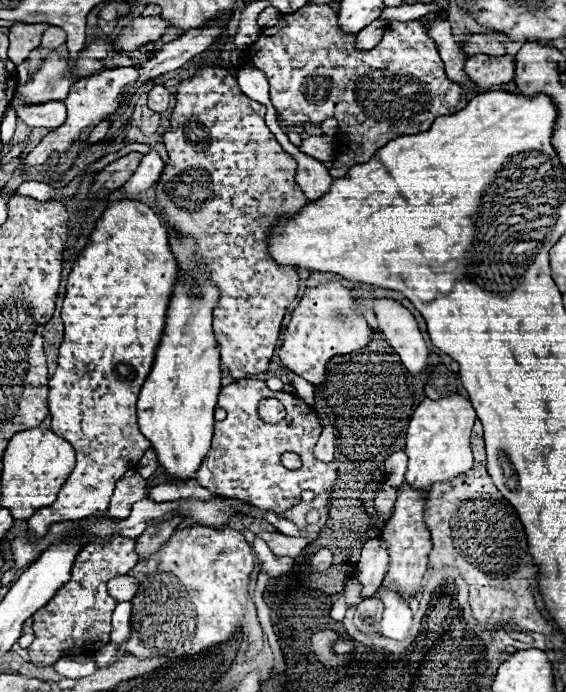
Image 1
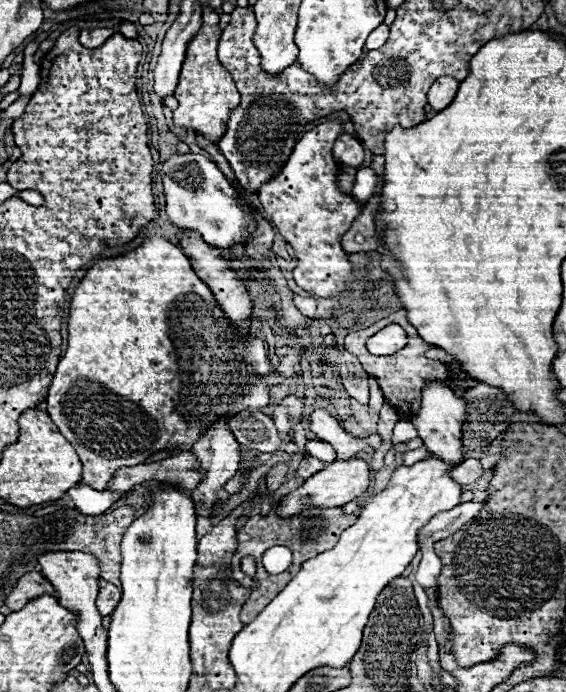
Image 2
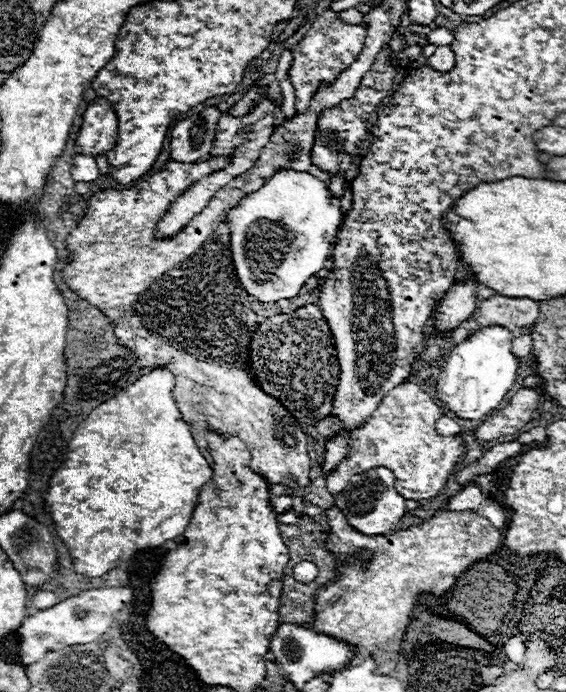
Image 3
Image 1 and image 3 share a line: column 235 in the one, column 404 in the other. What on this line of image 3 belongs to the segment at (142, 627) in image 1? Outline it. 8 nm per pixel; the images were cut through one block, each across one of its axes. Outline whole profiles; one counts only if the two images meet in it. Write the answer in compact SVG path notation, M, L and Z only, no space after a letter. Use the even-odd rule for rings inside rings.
M330 508L326 512L328 518L328 540L326 548L334 554L338 564L338 574L326 582L320 590L314 592L314 614L316 620L308 624L314 632L326 634L336 640L344 640L346 644L354 646L354 658L352 664L360 664L366 660L366 656L372 656L378 664L376 674L390 674L398 662L398 650L400 642L404 638L404 632L412 620L414 608L418 606L420 596L434 596L442 598L454 582L462 576L462 572L468 570L468 566L488 560L496 550L500 548L502 534L490 524L488 518L478 516L474 510L446 510L440 508L432 518L418 526L410 526L406 530L398 530L388 536L364 536L356 532L344 518L344 514L338 508Z

